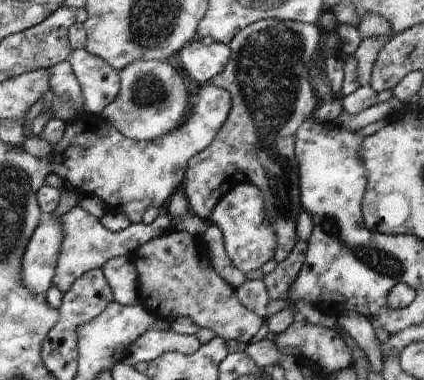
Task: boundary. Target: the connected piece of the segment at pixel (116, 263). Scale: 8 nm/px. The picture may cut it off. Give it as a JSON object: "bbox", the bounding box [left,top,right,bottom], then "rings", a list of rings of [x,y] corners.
{"bbox":[101,256,141,306],"rings":[[[119,256],[108,259],[101,269],[112,289],[115,302],[124,306],[141,304],[138,273],[131,257]]]}

